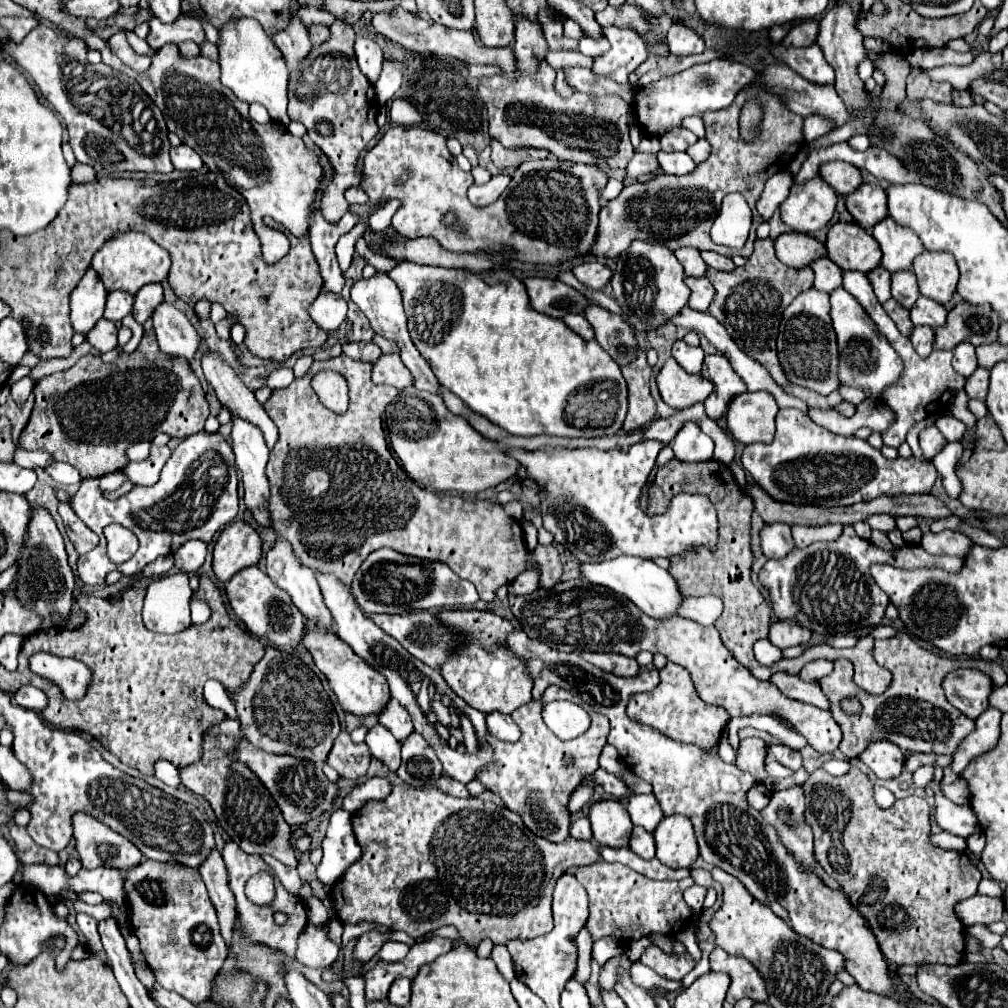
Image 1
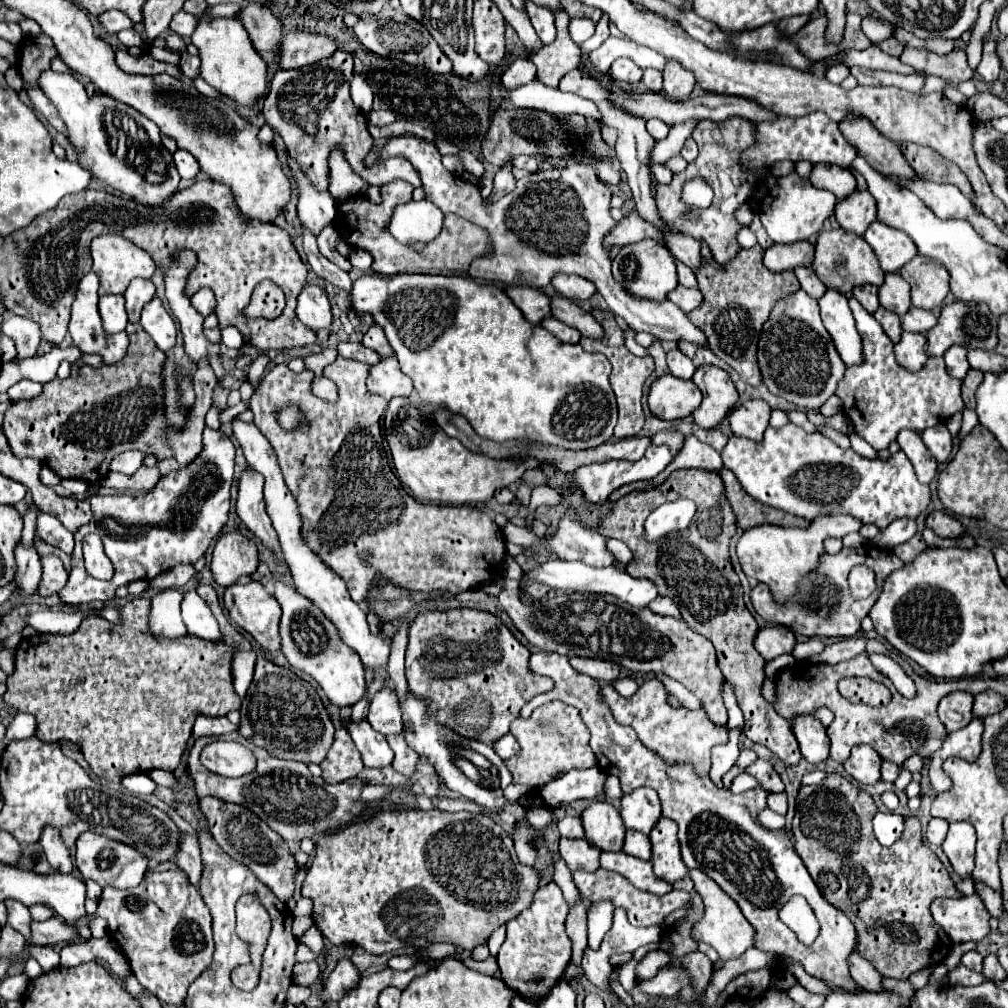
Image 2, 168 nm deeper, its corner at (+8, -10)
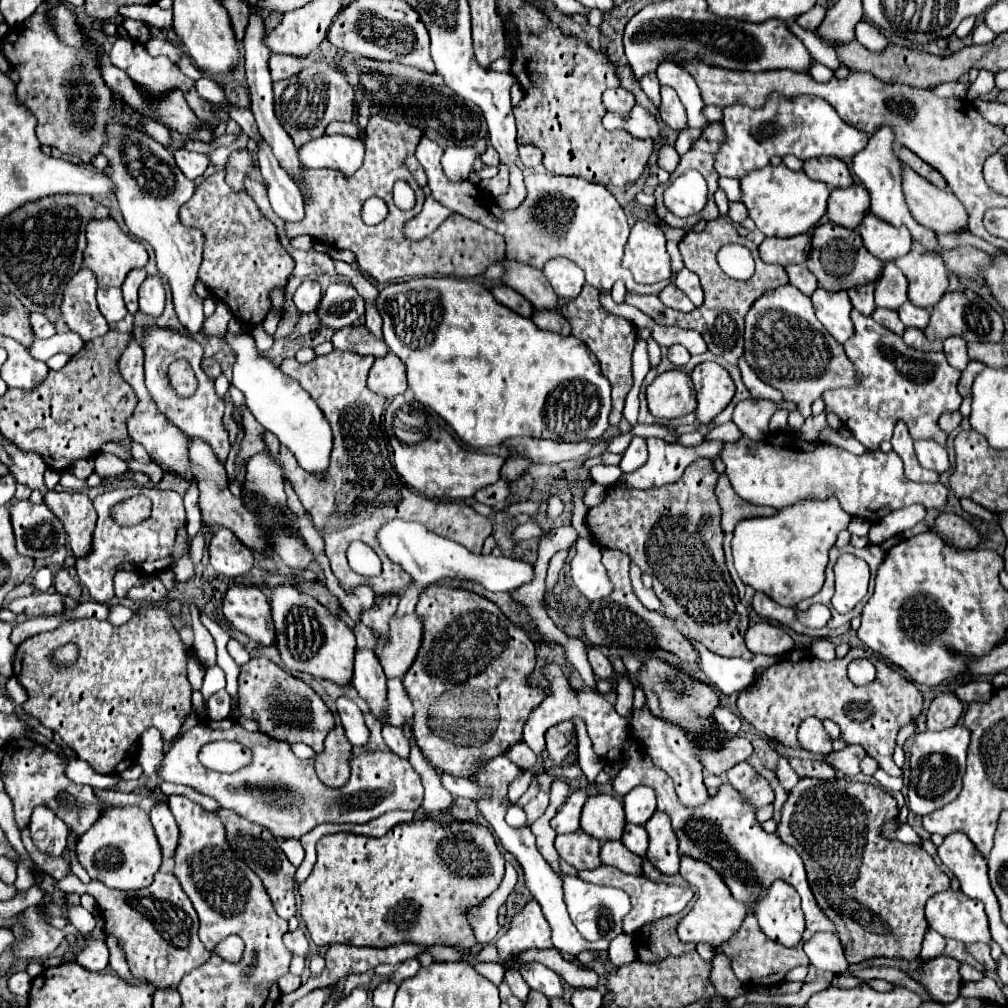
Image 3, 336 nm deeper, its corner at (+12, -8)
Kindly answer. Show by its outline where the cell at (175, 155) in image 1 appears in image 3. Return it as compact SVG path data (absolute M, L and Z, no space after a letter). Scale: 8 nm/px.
M176 150L174 152L176 164L178 168L184 172L184 176L188 176L190 180L196 180L198 176L204 174L204 170L210 164L210 158L206 154L198 154L198 152L188 152L188 150Z

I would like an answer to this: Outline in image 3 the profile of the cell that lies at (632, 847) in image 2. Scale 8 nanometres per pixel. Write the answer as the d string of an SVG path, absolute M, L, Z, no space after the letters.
M626 824L626 826L624 826L622 842L624 842L624 846L626 846L630 852L634 852L634 854L638 854L638 856L644 858L646 850L648 850L648 834L646 834L644 826Z

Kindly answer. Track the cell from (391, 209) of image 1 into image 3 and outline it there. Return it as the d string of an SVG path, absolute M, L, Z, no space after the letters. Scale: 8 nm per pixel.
M428 196L426 200L424 200L424 206L422 206L422 212L418 214L418 216L414 216L414 218L410 218L406 224L404 224L404 228L402 228L402 232L404 232L404 236L408 238L408 240L422 240L424 236L430 236L432 232L434 232L434 228L438 228L444 220L446 220L446 216L450 216L452 214L452 210L448 210L448 208L444 208L442 204L438 204L432 196Z

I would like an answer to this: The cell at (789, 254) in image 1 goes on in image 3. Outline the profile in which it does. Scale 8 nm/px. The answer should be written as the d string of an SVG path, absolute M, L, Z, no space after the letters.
M802 234L802 236L794 236L790 240L766 238L758 250L760 250L760 258L766 264L788 266L788 264L802 264L806 260L808 246L810 246L810 236Z

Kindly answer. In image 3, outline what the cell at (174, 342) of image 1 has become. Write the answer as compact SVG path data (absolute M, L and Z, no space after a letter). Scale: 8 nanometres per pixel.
M148 276L140 288L140 312L158 318L164 312L164 286L162 280L156 276Z

